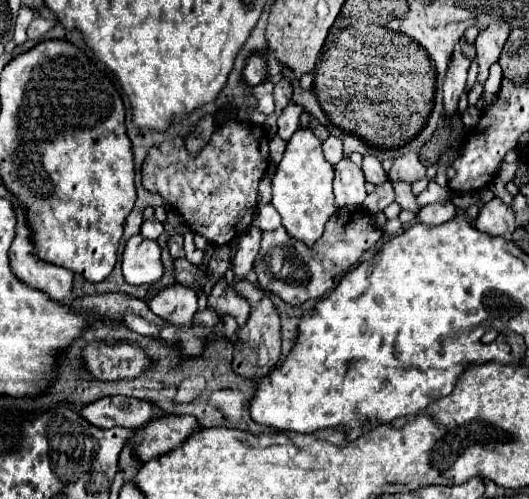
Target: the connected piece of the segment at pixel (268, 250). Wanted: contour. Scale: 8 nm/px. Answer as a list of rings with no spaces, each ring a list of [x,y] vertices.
[[[340,209],[338,217],[326,225],[326,233],[322,235],[322,241],[314,249],[306,249],[300,241],[294,241],[284,227],[276,231],[264,231],[260,241],[260,251],[254,261],[254,271],[258,275],[258,283],[262,289],[280,295],[290,305],[302,305],[304,301],[322,297],[328,293],[334,285],[332,279],[336,279],[340,273],[348,271],[348,267],[356,265],[360,255],[370,249],[378,239],[382,237],[382,231],[376,231],[372,227],[370,215],[360,209]]]

